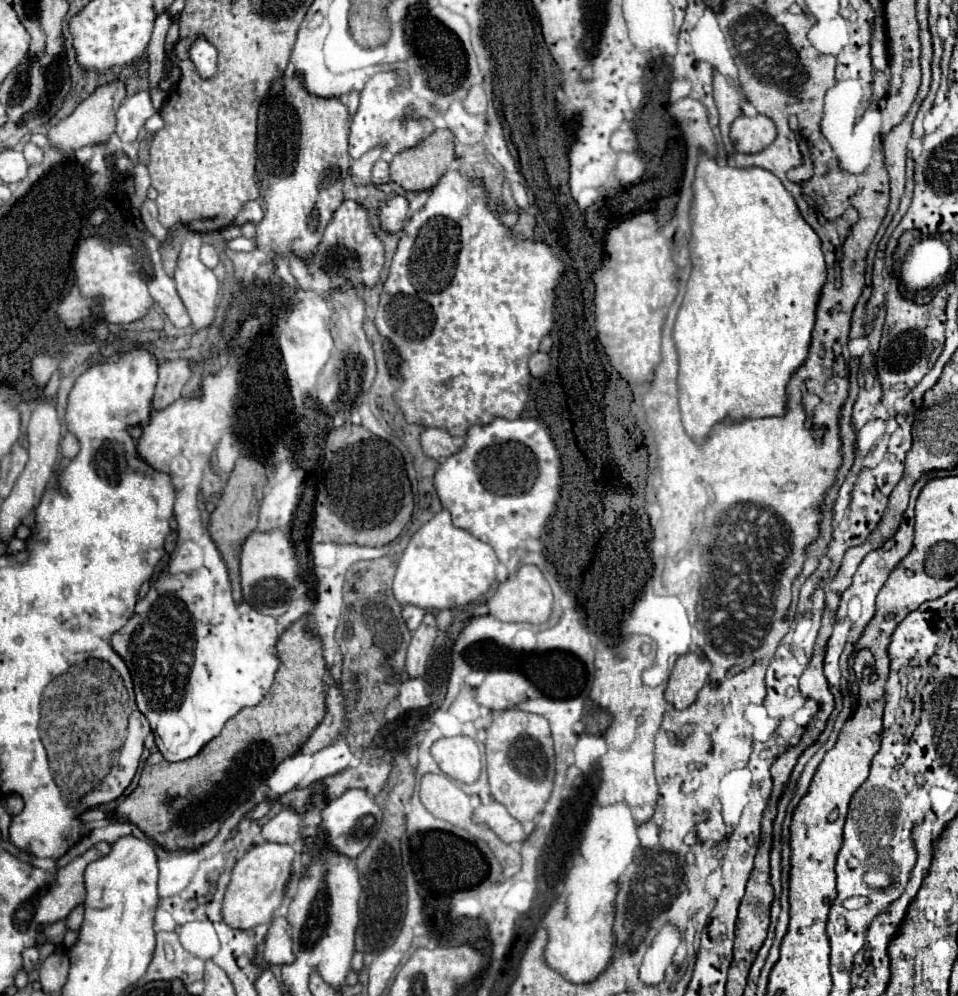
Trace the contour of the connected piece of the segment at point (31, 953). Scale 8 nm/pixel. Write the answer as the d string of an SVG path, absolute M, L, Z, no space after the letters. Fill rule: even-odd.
M37 946L27 948L27 950L23 952L23 970L25 970L27 974L29 974L29 972L36 968L38 964L39 964L39 952Z

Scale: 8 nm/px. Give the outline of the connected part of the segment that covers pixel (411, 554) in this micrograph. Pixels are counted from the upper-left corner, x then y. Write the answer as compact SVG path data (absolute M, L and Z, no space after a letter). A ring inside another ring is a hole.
M441 510L421 526L407 544L397 566L393 594L399 604L413 604L425 610L453 610L481 598L497 578L499 560L493 548L469 532L455 528L451 514Z

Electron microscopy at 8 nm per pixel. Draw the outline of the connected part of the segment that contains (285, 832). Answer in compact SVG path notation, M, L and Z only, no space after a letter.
M283 808L275 818L271 818L263 826L261 836L267 842L295 844L299 840L299 828L301 828L301 816L293 808Z

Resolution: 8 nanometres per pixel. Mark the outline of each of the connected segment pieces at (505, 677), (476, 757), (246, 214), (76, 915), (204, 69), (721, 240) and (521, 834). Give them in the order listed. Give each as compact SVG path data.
M493 670L487 674L485 682L477 688L477 702L491 710L507 710L515 708L523 700L527 700L527 688L531 682L519 672Z
M467 736L441 738L431 746L431 756L441 772L457 782L473 784L481 774L481 754L475 740Z
M251 200L251 202L247 202L243 208L241 208L241 212L239 212L239 216L235 218L235 224L245 224L245 222L259 222L263 218L263 210L261 210L261 204L259 204L259 200Z
M77 906L77 908L67 916L67 926L69 926L71 930L79 930L79 928L81 928L81 924L83 924L83 912L85 912L85 908L83 908L83 906Z
M199 38L191 46L189 56L195 62L195 66L197 66L197 70L199 70L199 74L203 78L211 78L215 74L215 68L217 68L217 50L205 38Z
M701 154L695 182L693 182L693 206L691 206L691 220L693 220L693 234L691 234L691 260L693 260L693 272L687 282L687 292L683 298L683 304L679 308L675 328L673 328L673 342L679 354L679 406L683 416L685 432L697 442L703 444L711 430L725 422L743 422L751 418L771 418L771 416L785 416L787 412L787 384L791 382L791 376L803 366L803 360L807 360L807 352L811 346L811 332L815 328L815 312L819 304L819 296L823 290L823 284L827 280L827 268L825 258L821 252L821 242L813 228L801 218L797 204L793 196L785 190L781 180L763 168L731 168L731 166L719 166L717 160L707 158Z
M491 802L491 804L479 804L475 810L475 820L477 822L485 822L493 828L493 832L503 840L503 842L517 842L523 844L529 834L523 828L523 824L519 820L515 820L501 804Z

